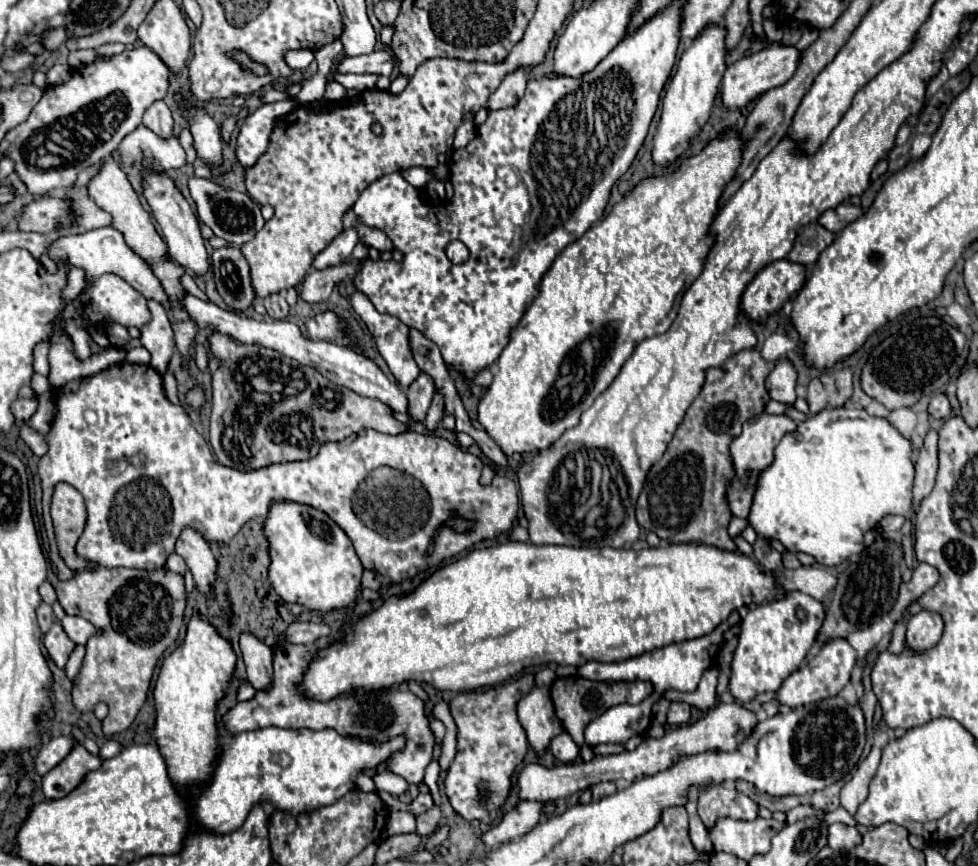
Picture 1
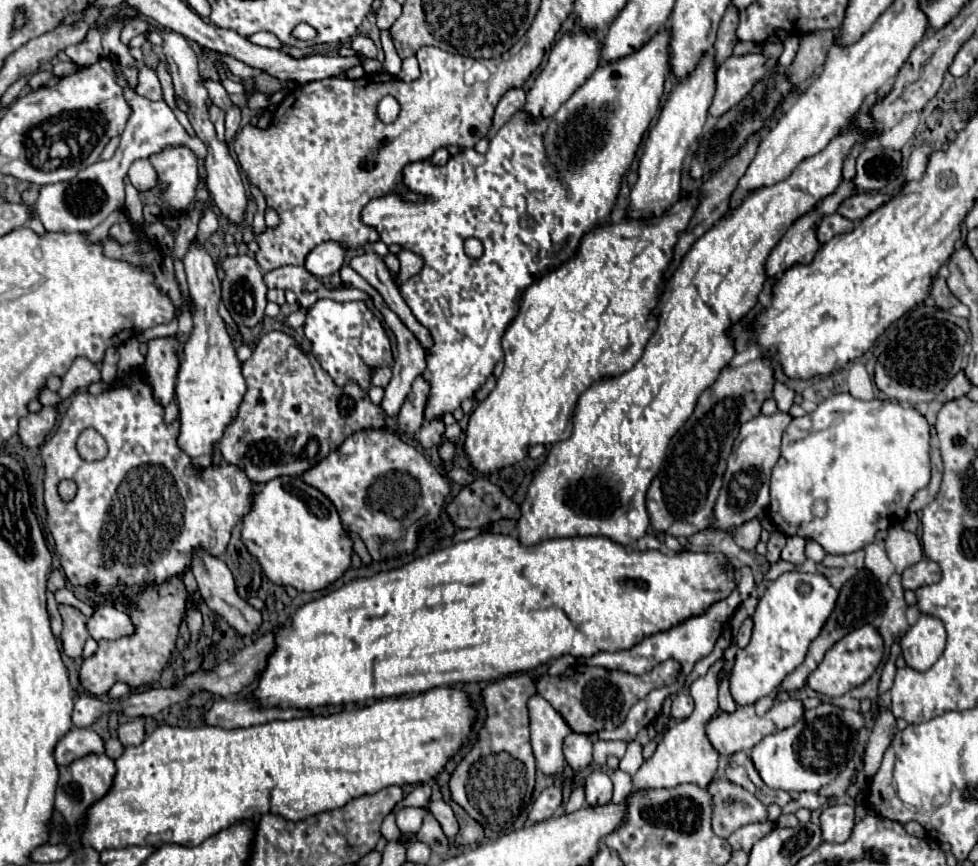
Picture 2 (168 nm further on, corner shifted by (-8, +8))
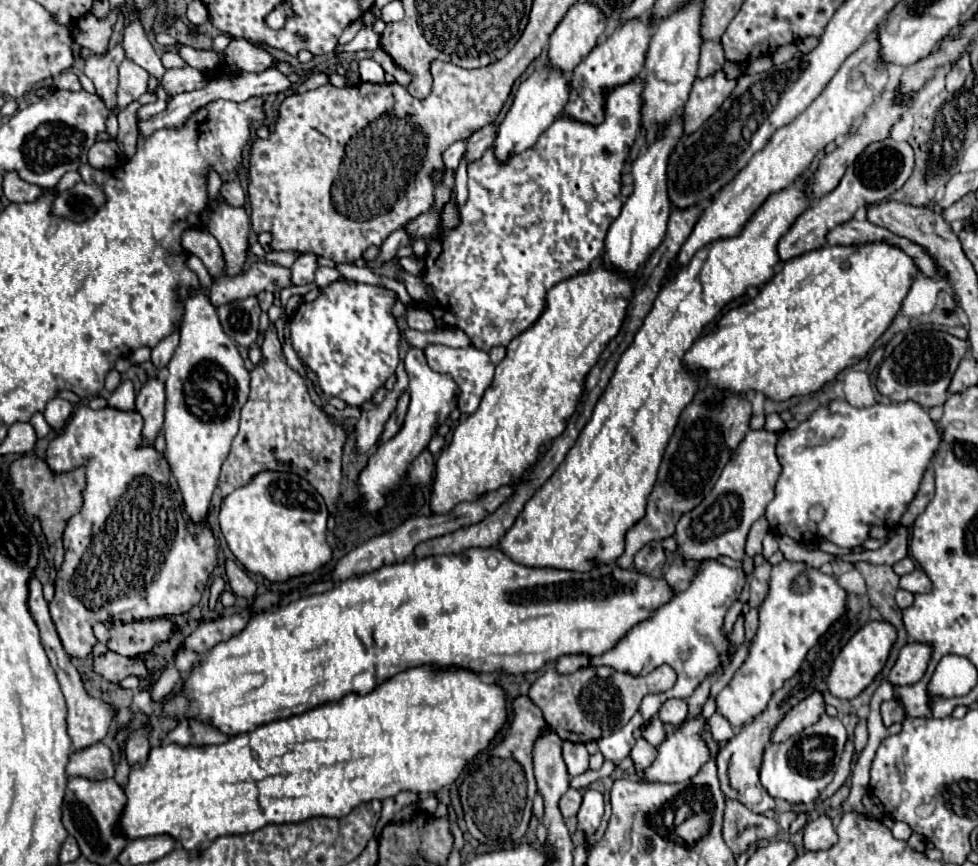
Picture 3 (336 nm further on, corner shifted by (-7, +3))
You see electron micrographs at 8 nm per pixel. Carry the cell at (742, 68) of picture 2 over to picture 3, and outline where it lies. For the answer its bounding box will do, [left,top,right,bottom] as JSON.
[683,72,735,136]

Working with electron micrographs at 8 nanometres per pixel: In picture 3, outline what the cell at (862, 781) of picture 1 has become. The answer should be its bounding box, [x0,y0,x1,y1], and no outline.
[881,698,905,726]

